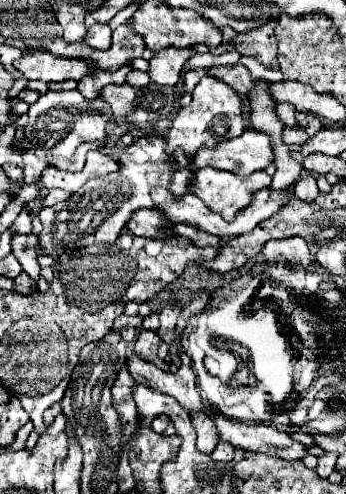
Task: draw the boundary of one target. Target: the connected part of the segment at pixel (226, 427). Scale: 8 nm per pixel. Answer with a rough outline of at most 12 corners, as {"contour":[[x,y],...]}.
{"contour":[[206,416],[236,448],[300,460],[304,444],[268,424]]}

